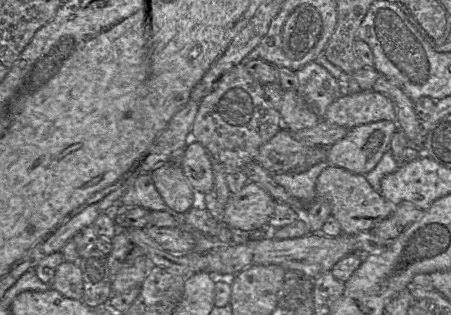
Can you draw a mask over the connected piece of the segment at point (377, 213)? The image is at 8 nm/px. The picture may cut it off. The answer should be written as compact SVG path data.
M327 166L316 181L316 199L326 199L331 206L331 215L340 223L343 234L353 235L359 232L371 231L375 225L390 217L395 206L387 201L370 185L365 175L355 174L337 166Z

